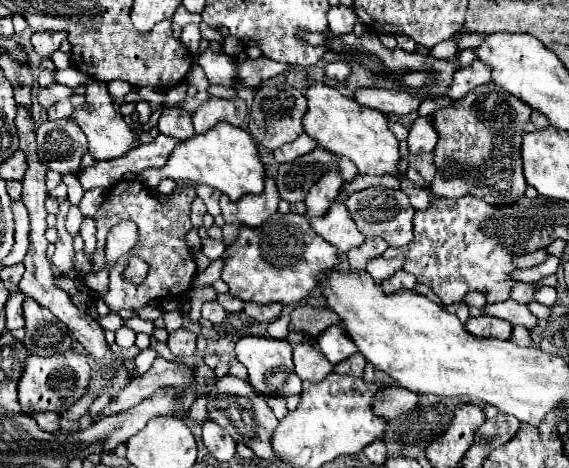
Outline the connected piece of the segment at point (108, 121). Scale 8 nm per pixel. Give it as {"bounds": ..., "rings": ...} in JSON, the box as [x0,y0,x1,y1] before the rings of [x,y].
{"bounds":[70,78,134,160],"rings":[[[94,78],[86,80],[86,104],[84,104],[84,108],[78,108],[76,112],[72,112],[70,120],[74,120],[84,130],[84,134],[88,136],[88,152],[96,160],[120,158],[130,148],[134,148],[134,144],[132,144],[134,142],[134,134],[128,128],[128,124],[124,122],[124,118],[116,112],[114,102],[110,100],[106,84],[94,80]]]}

